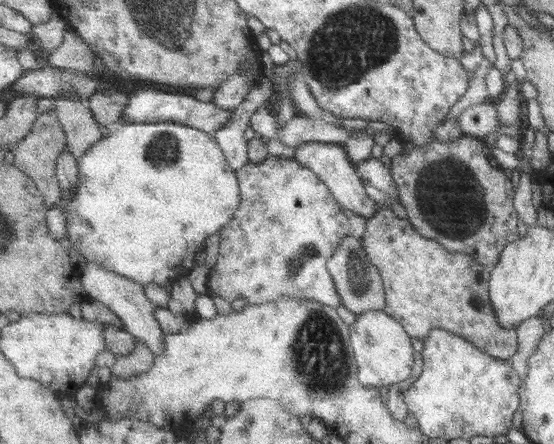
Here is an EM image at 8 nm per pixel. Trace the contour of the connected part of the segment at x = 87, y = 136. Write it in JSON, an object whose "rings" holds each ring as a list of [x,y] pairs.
{"rings":[[[68,94],[54,99],[58,119],[67,134],[67,148],[80,162],[87,150],[102,140],[101,125],[98,124],[92,110],[80,102],[80,96]]]}

